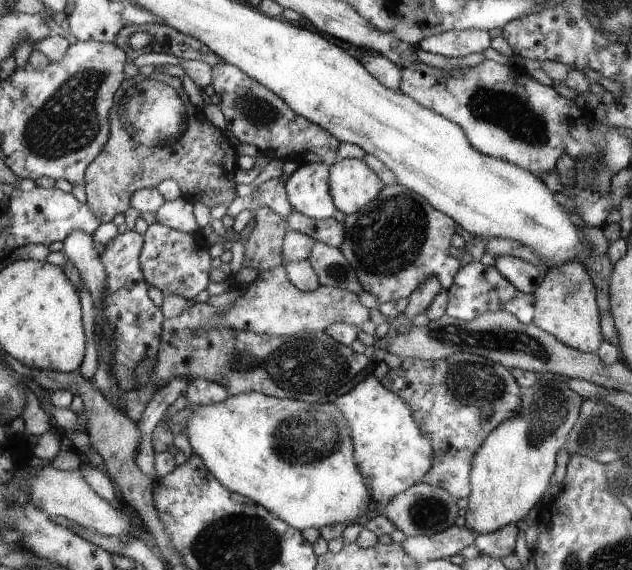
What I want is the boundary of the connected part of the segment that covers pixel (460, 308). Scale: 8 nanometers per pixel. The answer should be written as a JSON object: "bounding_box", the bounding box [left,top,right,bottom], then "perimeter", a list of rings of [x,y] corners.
{"bounding_box":[446,261,536,324],"perimeter":[[[472,261],[461,268],[455,283],[447,291],[446,316],[462,322],[471,321],[492,311],[506,311],[513,314],[523,324],[531,324],[536,318],[536,297],[523,293],[499,272],[497,268]]]}

